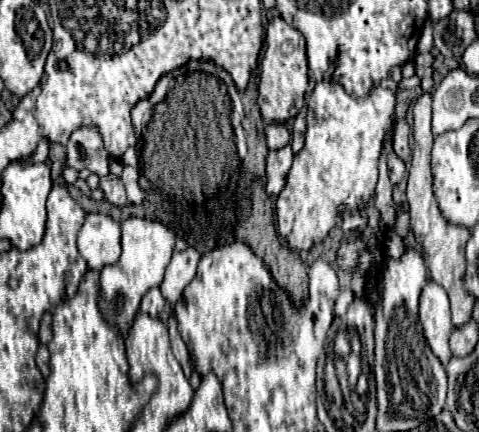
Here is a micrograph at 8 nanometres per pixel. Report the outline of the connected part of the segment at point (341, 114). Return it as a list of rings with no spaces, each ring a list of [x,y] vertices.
[[[331,62],[323,80],[307,94],[307,136],[303,150],[293,158],[287,184],[277,196],[277,228],[293,250],[309,250],[337,224],[337,204],[355,208],[375,194],[377,160],[395,112],[395,92],[375,86],[369,96],[353,98],[333,80],[337,62]]]

